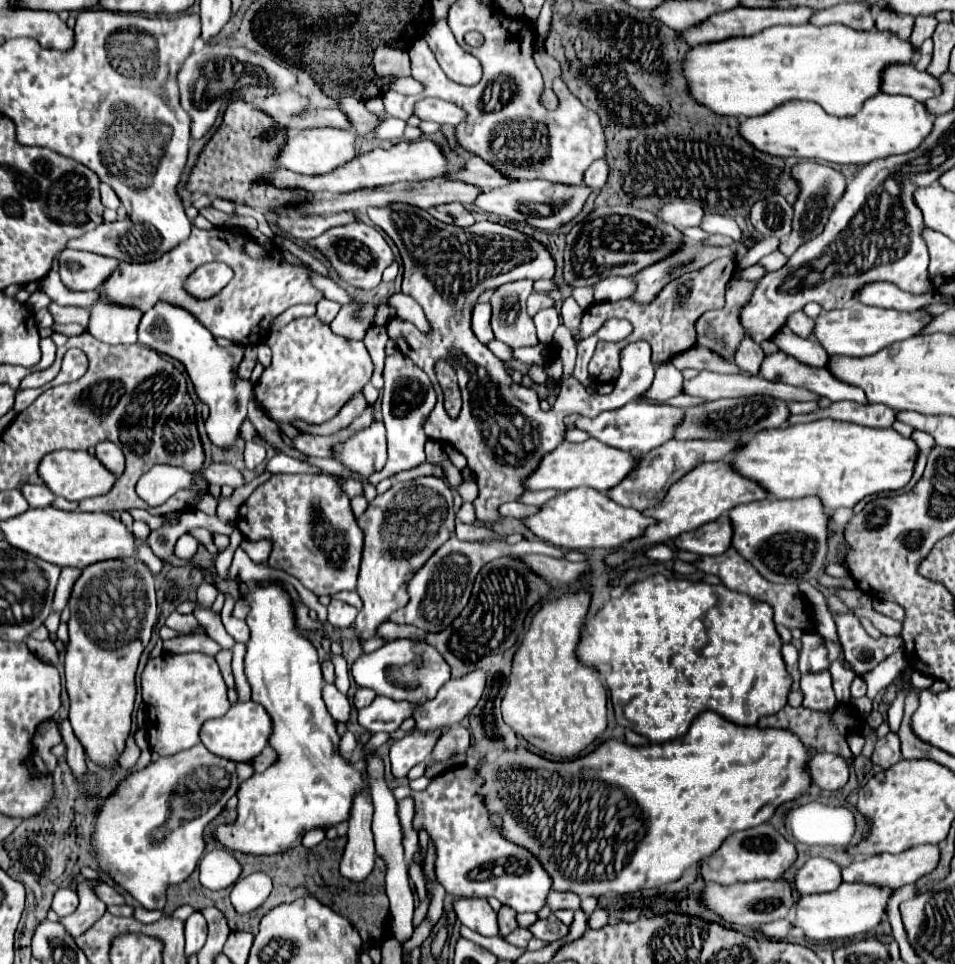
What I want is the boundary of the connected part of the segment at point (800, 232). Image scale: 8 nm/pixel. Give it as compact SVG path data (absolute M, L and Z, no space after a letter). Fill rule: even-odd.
M797 162L791 168L791 178L797 182L799 194L797 194L797 200L793 204L791 234L785 240L781 240L781 244L779 244L779 248L781 248L781 252L785 256L791 256L801 244L805 244L811 238L821 234L821 230L823 230L833 206L845 194L845 188L847 188L847 180L845 180L845 176L841 172L837 172L831 166L817 164L817 162Z

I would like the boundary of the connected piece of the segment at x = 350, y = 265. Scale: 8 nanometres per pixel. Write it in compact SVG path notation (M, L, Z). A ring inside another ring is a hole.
M363 222L329 228L321 236L309 240L309 246L313 246L315 250L319 250L323 254L323 258L331 264L331 268L339 276L339 280L343 280L345 284L349 284L353 288L363 288L363 290L375 288L381 282L381 274L383 274L385 266L389 266L393 262L393 252L389 248L389 244L385 242L385 238L373 226L367 226Z

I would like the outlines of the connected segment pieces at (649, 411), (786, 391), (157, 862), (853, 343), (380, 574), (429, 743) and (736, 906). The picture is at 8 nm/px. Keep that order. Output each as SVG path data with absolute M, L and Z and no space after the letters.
M629 402L623 408L601 412L597 418L585 418L579 416L575 426L583 432L587 432L591 438L597 438L599 442L613 446L617 450L629 450L629 452L649 452L663 442L673 438L675 426L681 422L683 410L671 408L671 406L653 406L653 404L639 404Z
M701 370L695 378L683 382L683 394L697 396L703 400L719 400L719 398L739 398L749 394L765 394L775 396L785 402L791 400L819 400L815 392L805 388L795 388L781 382L769 382L759 376L749 374L717 374L709 370Z
M203 744L183 750L173 758L159 758L155 764L143 770L133 770L125 780L119 782L117 790L105 798L95 816L91 848L99 870L129 892L143 908L163 910L167 888L183 882L195 870L205 848L203 830L237 792L237 786L239 780L235 774L235 762L211 754Z
M855 300L855 314L853 314L853 308L841 308L841 310L819 314L815 318L815 328L811 332L811 338L815 338L827 350L827 354L871 356L893 342L915 336L929 320L931 318L919 310L913 314L901 314L897 310L881 310L881 308L865 306Z
M423 476L407 482L395 482L385 494L379 494L369 508L357 518L363 534L365 548L361 560L361 572L357 592L363 600L363 610L355 620L355 630L361 640L375 634L377 626L389 618L389 614L407 602L405 586L409 578L421 568L427 558L451 538L455 530L453 496L445 480L435 476Z
M413 730L413 732L409 732L405 738L393 742L393 746L391 746L391 772L393 772L393 776L395 776L395 778L405 778L407 772L409 772L415 764L425 762L427 756L433 752L433 746L435 746L437 738L439 738L439 734L417 734L417 730Z
M761 880L761 882L745 882L745 884L733 884L733 886L707 884L699 894L699 902L703 908L717 914L727 924L757 926L757 924L779 920L779 918L787 918L787 912L793 906L793 896L791 896L791 886L787 882Z

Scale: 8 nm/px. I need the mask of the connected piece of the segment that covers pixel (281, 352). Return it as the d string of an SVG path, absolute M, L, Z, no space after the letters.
M317 316L297 318L283 330L269 332L263 342L271 348L273 362L255 384L257 404L281 422L301 418L319 424L331 420L343 402L347 402L349 394L363 390L373 372L365 344L337 336Z

